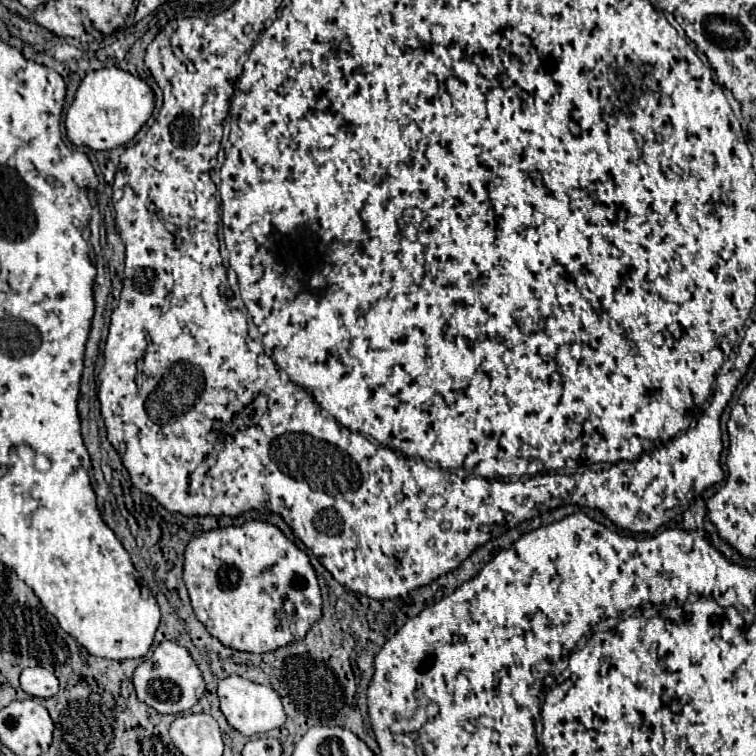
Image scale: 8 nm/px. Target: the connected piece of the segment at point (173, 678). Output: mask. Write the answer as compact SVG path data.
M160 642L152 656L146 658L136 670L134 670L134 688L138 694L138 700L148 704L160 714L180 714L188 712L204 694L204 678L198 668L198 664L192 660L190 652L176 644L176 642Z

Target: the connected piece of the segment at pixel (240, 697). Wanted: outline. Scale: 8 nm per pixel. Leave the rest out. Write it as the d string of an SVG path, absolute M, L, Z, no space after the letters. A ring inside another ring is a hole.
M228 676L228 678L220 680L218 698L220 698L220 708L222 708L228 724L232 728L240 730L244 736L254 736L260 732L282 728L286 722L286 712L284 712L278 692L274 692L274 688L270 688L270 686L256 684L242 676Z

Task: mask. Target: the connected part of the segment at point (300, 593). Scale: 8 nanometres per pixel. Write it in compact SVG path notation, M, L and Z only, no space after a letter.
M246 522L242 526L228 526L228 528L218 528L218 530L210 530L204 532L200 536L194 536L188 546L186 546L186 554L184 554L184 582L192 600L192 608L198 616L198 620L208 628L208 632L212 636L216 636L224 646L236 648L240 652L270 652L276 650L280 646L286 646L292 640L298 640L302 636L306 636L306 632L312 628L312 624L318 620L318 616L322 614L322 596L320 596L320 588L318 588L318 580L316 580L316 572L308 560L308 556L296 548L296 544L292 544L276 526L266 524L266 522Z

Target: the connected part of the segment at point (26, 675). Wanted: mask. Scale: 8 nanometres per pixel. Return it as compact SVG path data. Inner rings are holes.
M40 666L26 668L20 674L20 686L30 696L52 698L58 692L58 678Z

